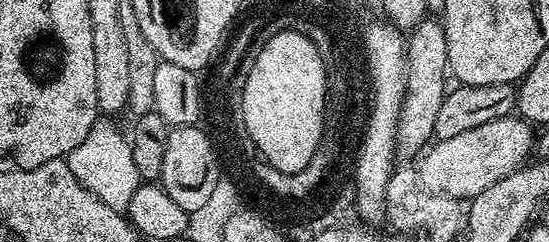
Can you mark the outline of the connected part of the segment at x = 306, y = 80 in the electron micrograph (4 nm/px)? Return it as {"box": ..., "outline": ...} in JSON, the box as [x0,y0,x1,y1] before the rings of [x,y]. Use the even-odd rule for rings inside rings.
{"box":[244,30,327,173],"outline":[[[293,30],[273,36],[257,56],[244,88],[245,127],[262,159],[283,173],[305,168],[322,139],[327,105],[327,72],[314,44]]]}

